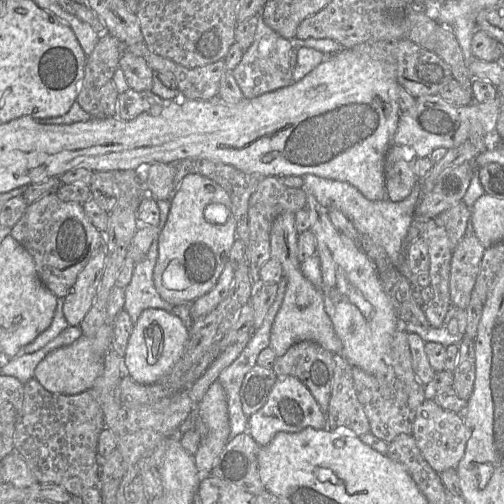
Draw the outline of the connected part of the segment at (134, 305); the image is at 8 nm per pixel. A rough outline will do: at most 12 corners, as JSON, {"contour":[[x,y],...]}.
{"contour":[[158,238],[135,265],[124,310],[135,324],[143,310],[163,309],[190,329],[190,304],[173,306],[154,285]]}

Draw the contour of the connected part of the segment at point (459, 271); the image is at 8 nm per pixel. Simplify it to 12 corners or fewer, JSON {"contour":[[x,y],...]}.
{"contour":[[475,234],[456,246],[452,306],[468,306],[485,250]]}

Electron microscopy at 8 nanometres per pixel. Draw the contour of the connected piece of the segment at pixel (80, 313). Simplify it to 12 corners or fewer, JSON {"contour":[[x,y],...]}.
{"contour":[[99,247],[64,299],[69,326],[90,310],[106,265]]}

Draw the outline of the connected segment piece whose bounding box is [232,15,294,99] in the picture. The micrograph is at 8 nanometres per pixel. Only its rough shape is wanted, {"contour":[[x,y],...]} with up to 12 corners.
{"contour":[[259,15],[232,71],[244,98],[289,86],[293,40]]}

